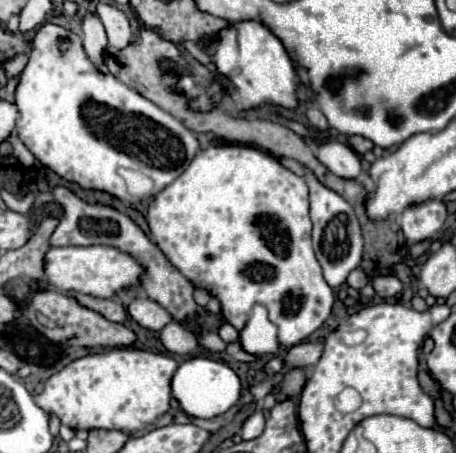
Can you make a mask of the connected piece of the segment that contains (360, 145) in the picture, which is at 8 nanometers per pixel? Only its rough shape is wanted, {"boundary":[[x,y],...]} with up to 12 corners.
{"boundary":[[350,137],[348,143],[356,153],[364,155],[374,143],[364,137]]}

